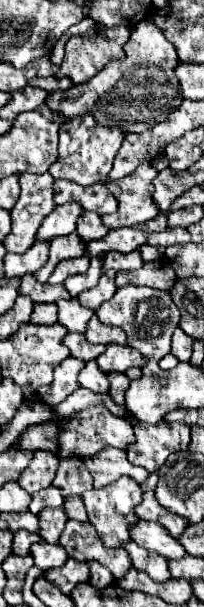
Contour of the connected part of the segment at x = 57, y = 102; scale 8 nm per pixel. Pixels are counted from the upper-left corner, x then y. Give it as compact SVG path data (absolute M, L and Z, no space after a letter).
M141 20L125 44L125 60L113 60L113 64L107 64L107 68L97 72L97 76L85 84L71 86L61 92L49 92L45 102L49 108L59 110L65 120L83 112L93 112L101 124L121 126L123 132L143 132L165 120L173 108L181 106L181 86L173 74L177 64L179 60L173 44L153 22Z

